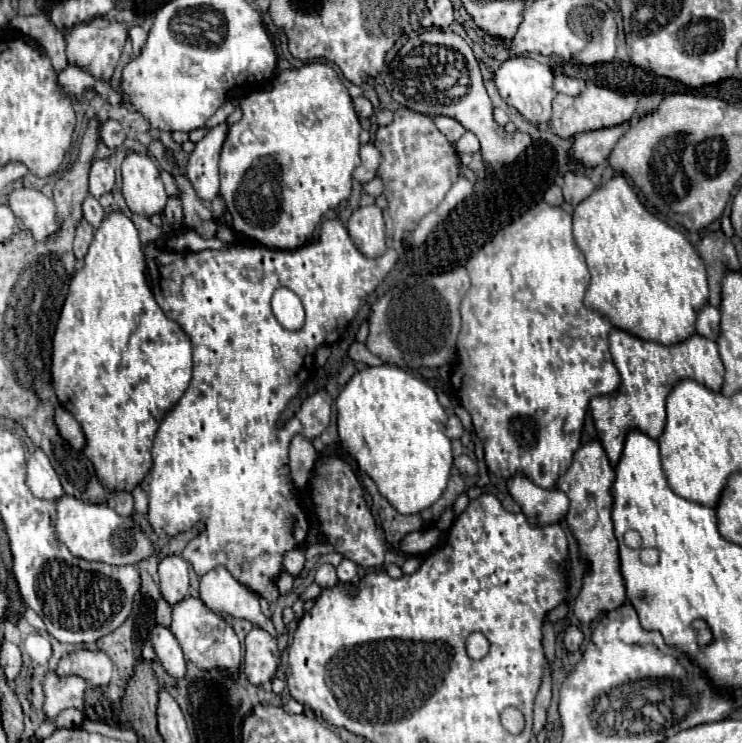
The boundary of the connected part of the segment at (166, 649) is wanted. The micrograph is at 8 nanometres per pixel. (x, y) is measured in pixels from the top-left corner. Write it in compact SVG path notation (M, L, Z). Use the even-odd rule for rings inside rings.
M156 625L152 631L152 647L156 651L156 657L160 659L164 671L176 679L184 679L186 675L186 659L182 655L182 649L170 629Z

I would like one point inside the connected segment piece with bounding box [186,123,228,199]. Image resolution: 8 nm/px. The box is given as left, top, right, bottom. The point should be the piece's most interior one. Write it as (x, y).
(202, 170)

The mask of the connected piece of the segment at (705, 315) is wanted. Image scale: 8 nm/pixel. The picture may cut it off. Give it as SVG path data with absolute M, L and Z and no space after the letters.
M704 305L696 317L696 333L708 339L716 339L720 333L720 313L712 305Z

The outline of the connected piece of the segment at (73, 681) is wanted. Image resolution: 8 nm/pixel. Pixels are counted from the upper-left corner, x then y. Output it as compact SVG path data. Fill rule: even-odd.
M48 671L44 677L44 713L48 719L54 719L66 707L84 707L86 681L80 677L60 679L54 671Z

